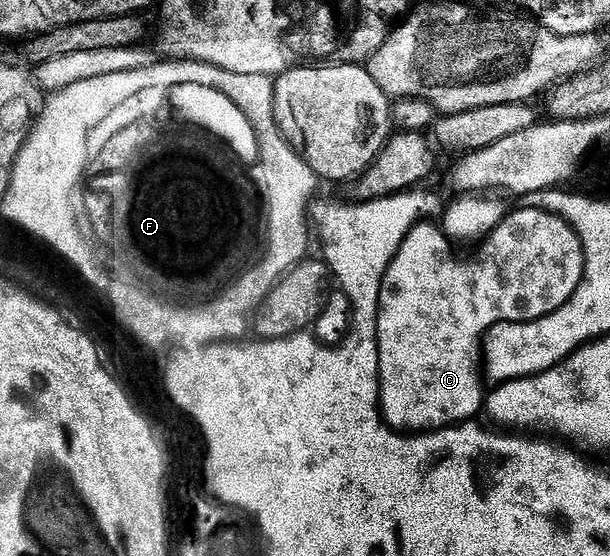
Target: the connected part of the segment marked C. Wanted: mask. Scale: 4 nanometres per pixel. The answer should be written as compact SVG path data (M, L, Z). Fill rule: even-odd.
M420 221L412 228L406 236L404 243L398 249L397 255L394 256L392 263L388 267L388 271L381 281L380 306L377 313L377 345L380 354L380 399L379 408L383 414L385 424L396 427L434 427L440 423L452 425L451 419L458 419L462 423L475 420L476 414L481 414L485 404L486 388L480 384L480 375L482 379L482 340L488 334L488 330L495 323L524 323L524 315L528 315L528 311L524 311L524 307L520 307L520 303L508 303L508 299L504 299L504 295L508 295L508 291L500 291L500 287L504 287L504 283L500 283L500 275L496 275L496 271L488 271L488 263L484 263L484 267L476 267L476 287L472 287L472 283L468 283L468 287L464 287L464 271L468 271L469 263L464 259L455 259L452 256L453 244L445 235L439 226L436 227L431 221ZM480 271L488 271L488 279L484 279L484 275L480 275Z

